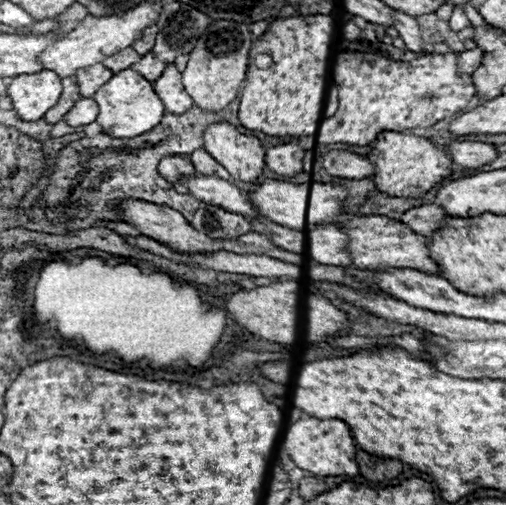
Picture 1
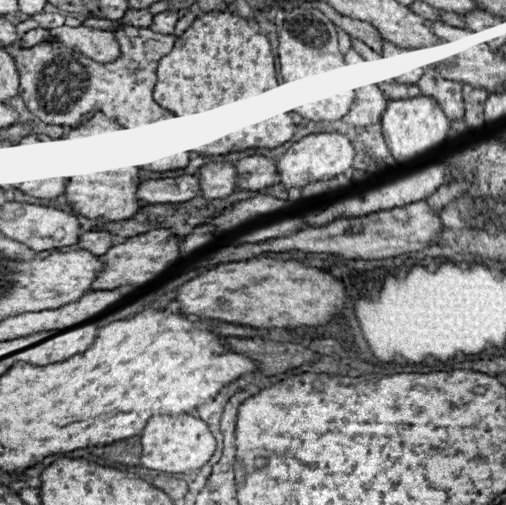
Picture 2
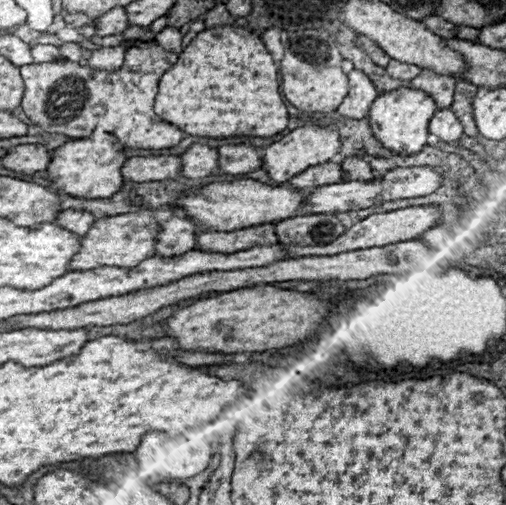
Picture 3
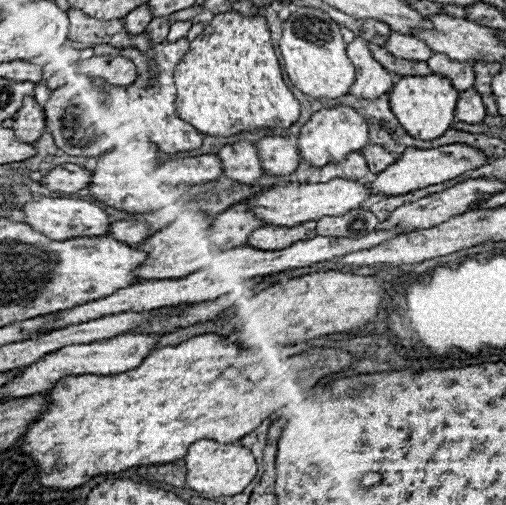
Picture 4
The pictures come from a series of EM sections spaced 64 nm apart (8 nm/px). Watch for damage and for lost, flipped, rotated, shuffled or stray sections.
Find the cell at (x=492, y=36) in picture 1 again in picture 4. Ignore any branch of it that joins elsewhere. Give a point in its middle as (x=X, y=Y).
(x=28, y=127)

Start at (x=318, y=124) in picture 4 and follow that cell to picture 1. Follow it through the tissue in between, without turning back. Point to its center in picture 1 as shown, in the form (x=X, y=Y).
(x=240, y=158)

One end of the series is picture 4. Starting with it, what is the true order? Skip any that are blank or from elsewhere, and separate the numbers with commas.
4, 2, 3, 1

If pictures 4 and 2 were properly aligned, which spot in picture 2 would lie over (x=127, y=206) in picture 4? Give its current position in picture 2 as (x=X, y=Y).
(x=106, y=215)

